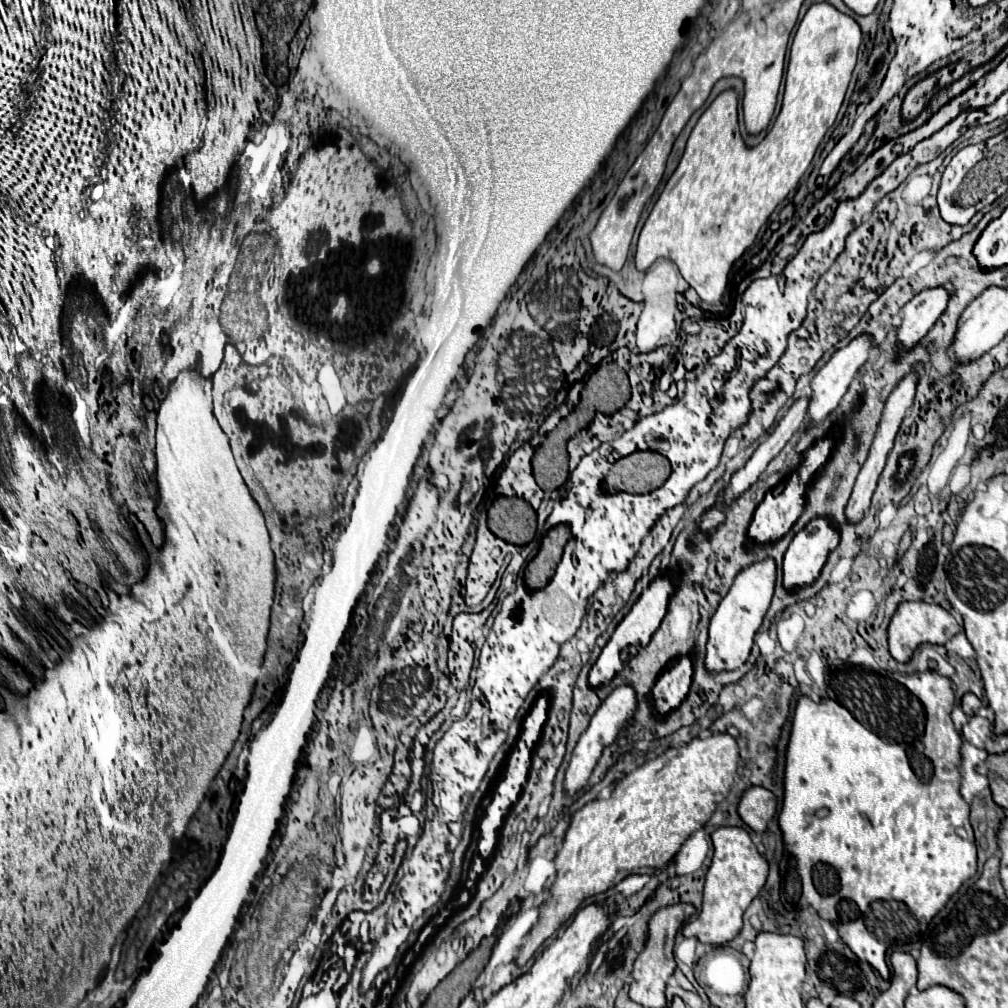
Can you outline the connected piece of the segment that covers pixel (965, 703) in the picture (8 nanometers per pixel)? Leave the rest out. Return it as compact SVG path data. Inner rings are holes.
M970 692L962 696L962 702L960 704L962 704L962 710L966 712L966 716L974 716L978 712L978 708L982 706L980 698L976 694L970 694Z

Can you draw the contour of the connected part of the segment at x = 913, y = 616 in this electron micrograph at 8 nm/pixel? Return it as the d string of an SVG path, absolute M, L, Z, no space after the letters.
M902 602L888 626L888 644L890 644L890 654L898 660L898 662L908 662L912 652L928 642L928 644L946 644L956 632L960 630L960 626L956 624L954 616L950 612L946 612L942 606L938 604L928 604L928 602Z

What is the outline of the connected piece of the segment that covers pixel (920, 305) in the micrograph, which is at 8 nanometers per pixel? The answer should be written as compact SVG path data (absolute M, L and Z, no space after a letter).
M944 286L926 288L904 306L904 318L898 326L898 340L902 348L912 348L926 336L934 322L944 314L950 296L952 292Z

